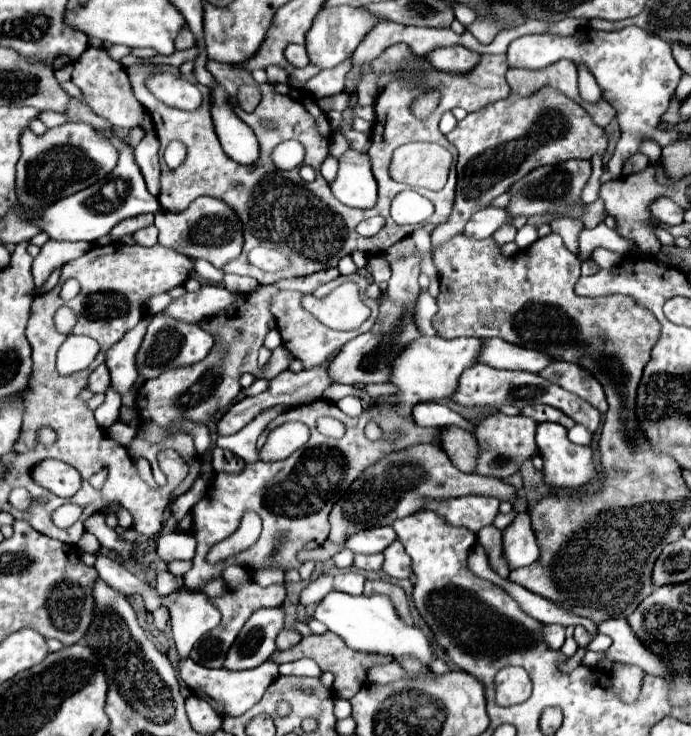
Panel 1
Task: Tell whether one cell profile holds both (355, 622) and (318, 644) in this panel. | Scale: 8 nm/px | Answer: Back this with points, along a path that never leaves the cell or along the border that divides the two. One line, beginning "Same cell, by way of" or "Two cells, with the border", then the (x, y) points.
Two cells, with the border (328, 630), (341, 637), (351, 649), (390, 656), (392, 660)

